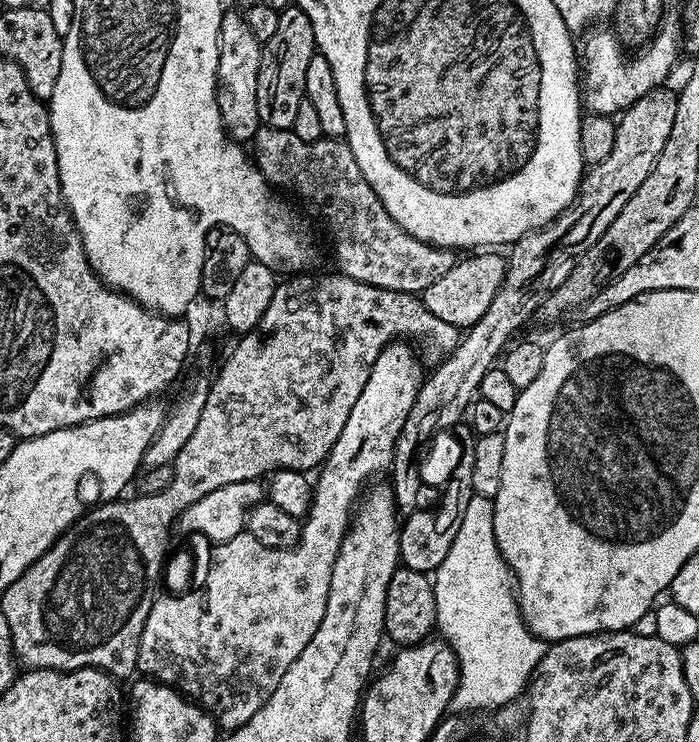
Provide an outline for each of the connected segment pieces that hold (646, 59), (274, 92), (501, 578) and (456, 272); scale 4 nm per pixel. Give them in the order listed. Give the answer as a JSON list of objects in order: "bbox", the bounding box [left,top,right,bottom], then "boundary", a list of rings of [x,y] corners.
[{"bbox":[582,18,682,117],"boundary":[[[671,18],[665,19],[656,29],[656,35],[639,49],[637,56],[627,56],[615,31],[587,33],[588,41],[582,44],[582,104],[588,112],[615,117],[629,108],[642,94],[661,87],[672,72],[676,59],[682,56],[682,28]]]},{"bbox":[258,6,317,128],"boundary":[[[289,6],[280,12],[278,26],[270,39],[263,41],[260,50],[260,69],[258,70],[258,118],[266,128],[291,128],[294,118],[298,114],[298,106],[304,101],[306,90],[306,66],[310,58],[317,55],[314,26],[310,26],[310,18],[301,8]]]},{"bbox":[432,494,546,714],"boundary":[[[475,494],[468,499],[462,522],[458,522],[458,534],[454,534],[454,542],[446,558],[442,558],[442,566],[436,568],[432,580],[436,599],[436,628],[439,635],[456,651],[456,661],[460,667],[460,681],[450,705],[451,711],[456,714],[471,713],[471,708],[495,710],[513,703],[517,699],[515,696],[525,691],[546,651],[545,641],[528,629],[520,613],[512,570],[502,558],[494,538],[492,501],[491,496]]]},{"bbox":[422,250,504,330],"boundary":[[[480,250],[475,254],[468,254],[465,258],[457,259],[456,264],[438,278],[438,282],[431,284],[424,293],[422,299],[426,310],[434,314],[434,318],[442,318],[442,322],[450,322],[450,326],[461,330],[467,330],[486,314],[490,302],[494,302],[494,294],[502,286],[504,277],[503,255],[499,256],[496,250]]]}]

